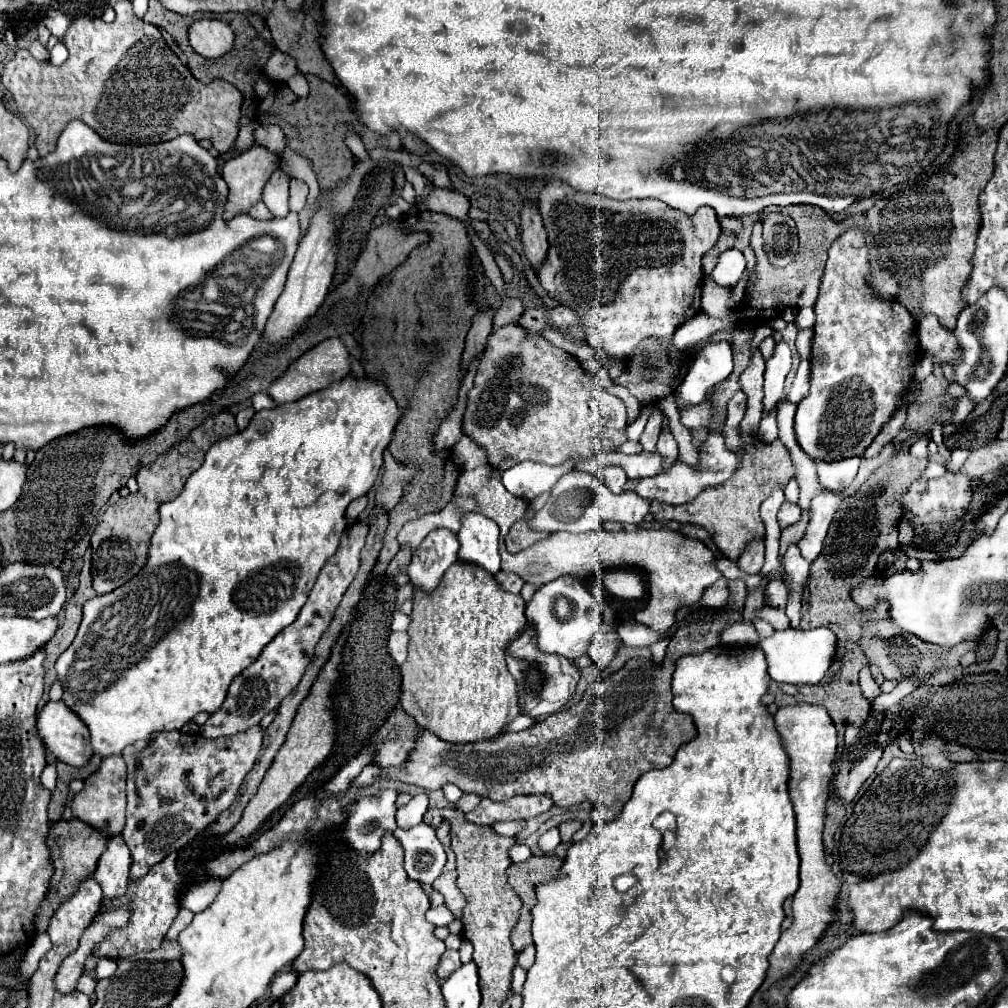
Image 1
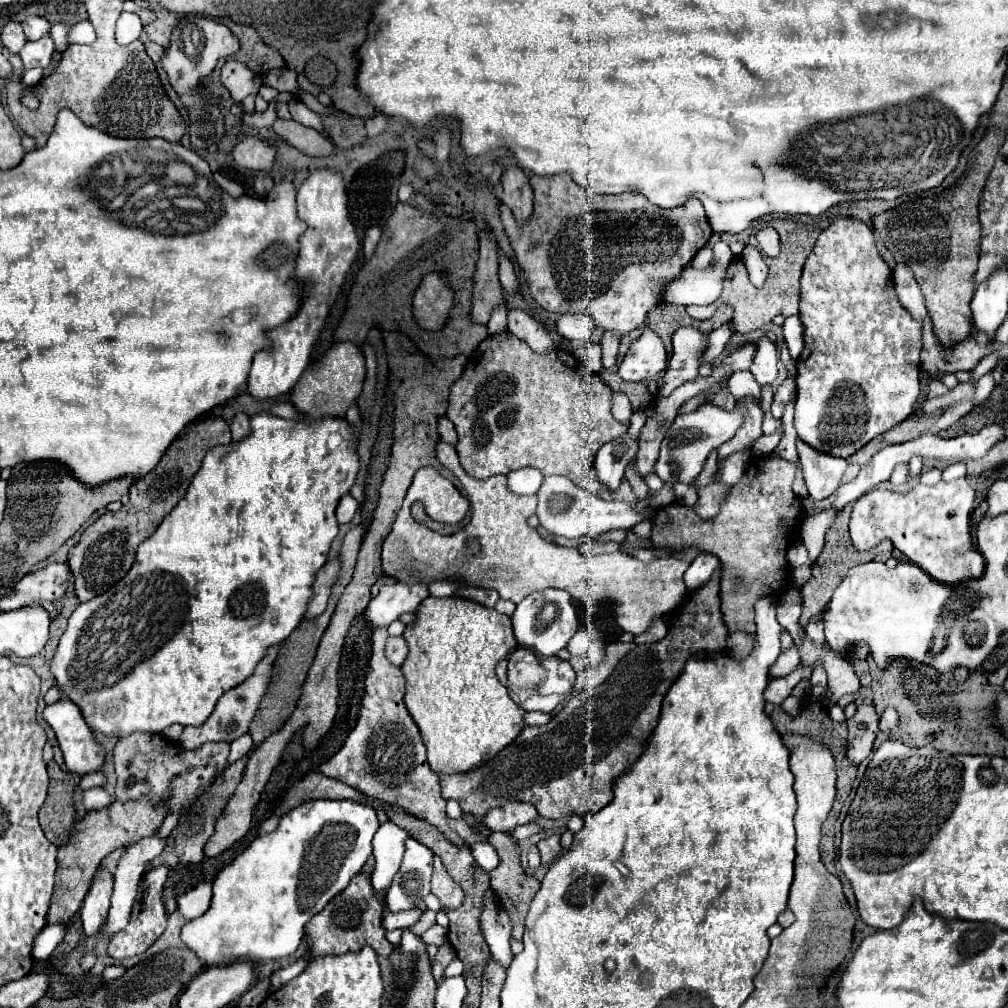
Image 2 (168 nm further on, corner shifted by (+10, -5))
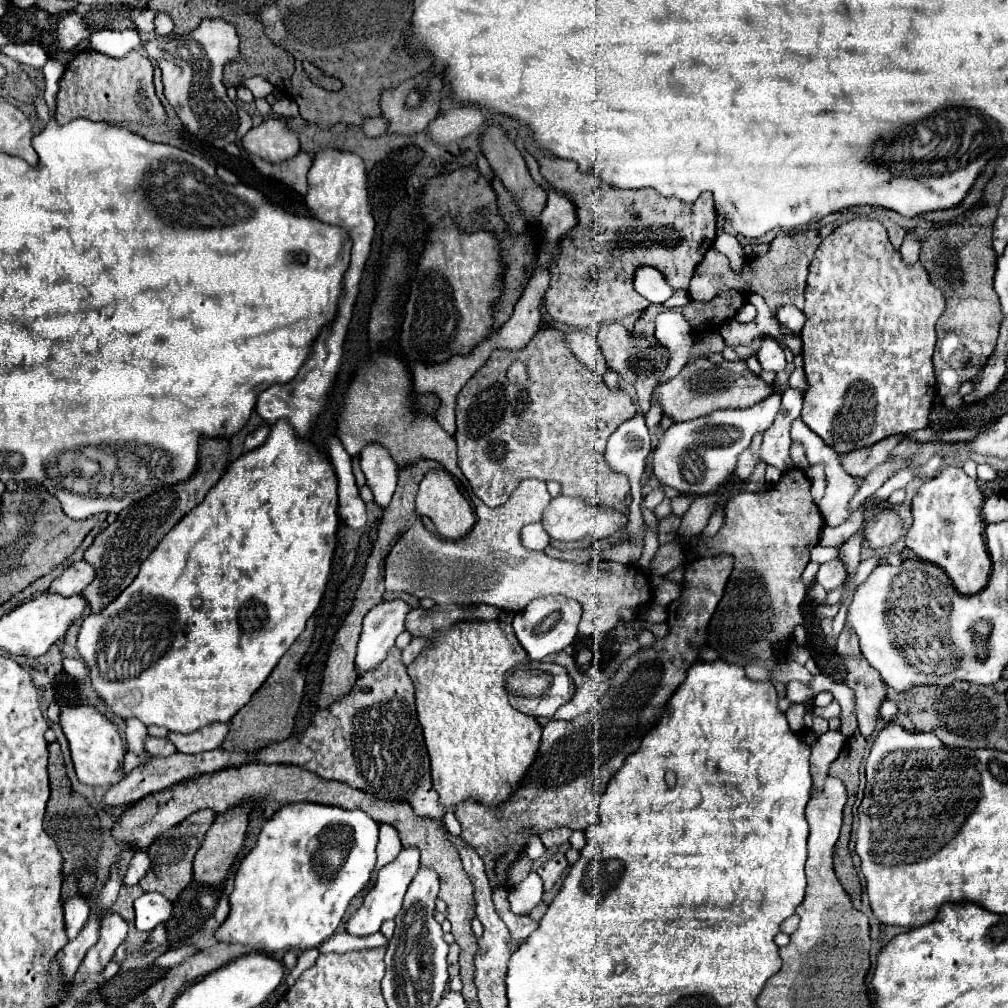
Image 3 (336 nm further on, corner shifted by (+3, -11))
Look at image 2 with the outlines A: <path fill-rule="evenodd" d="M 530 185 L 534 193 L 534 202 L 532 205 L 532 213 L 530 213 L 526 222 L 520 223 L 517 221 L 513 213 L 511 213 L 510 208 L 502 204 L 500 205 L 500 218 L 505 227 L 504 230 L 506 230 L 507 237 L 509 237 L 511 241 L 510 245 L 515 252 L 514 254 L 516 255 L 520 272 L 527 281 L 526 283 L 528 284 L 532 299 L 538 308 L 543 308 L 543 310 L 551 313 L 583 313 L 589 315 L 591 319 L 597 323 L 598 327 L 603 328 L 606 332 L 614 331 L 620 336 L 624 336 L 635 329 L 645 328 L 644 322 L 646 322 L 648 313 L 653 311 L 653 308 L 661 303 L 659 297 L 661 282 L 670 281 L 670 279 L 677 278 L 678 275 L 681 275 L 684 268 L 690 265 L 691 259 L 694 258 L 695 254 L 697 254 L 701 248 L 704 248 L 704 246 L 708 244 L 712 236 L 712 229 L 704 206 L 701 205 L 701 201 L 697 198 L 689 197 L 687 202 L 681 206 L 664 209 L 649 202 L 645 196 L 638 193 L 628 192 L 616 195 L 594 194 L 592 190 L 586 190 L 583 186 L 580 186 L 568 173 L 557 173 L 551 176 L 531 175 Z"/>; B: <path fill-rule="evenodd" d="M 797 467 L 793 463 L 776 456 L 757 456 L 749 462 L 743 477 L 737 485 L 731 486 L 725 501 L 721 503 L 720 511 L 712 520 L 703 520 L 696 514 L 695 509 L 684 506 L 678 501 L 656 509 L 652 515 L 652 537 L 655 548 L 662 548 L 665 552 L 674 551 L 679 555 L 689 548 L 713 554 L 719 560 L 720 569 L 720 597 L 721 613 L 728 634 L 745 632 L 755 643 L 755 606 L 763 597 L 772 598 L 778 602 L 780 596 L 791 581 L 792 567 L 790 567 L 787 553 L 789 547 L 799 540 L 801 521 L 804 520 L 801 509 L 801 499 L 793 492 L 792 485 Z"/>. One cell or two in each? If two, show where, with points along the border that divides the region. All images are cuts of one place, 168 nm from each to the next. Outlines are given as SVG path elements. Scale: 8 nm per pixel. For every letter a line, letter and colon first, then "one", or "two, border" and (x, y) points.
A: one
B: one

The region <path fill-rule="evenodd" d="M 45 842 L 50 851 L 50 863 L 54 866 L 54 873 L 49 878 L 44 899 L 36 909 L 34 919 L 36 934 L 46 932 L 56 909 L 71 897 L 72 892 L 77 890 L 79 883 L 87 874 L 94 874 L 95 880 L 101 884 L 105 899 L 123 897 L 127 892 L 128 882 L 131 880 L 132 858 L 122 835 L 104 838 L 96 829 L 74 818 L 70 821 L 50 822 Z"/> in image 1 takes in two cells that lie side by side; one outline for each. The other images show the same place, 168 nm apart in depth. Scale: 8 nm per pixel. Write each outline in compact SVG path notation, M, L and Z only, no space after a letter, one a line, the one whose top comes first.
M76 818L70 821L50 822L45 842L50 851L50 863L54 866L54 873L49 878L44 899L36 909L34 919L36 934L46 932L49 921L59 905L71 897L72 892L77 890L79 883L87 874L94 874L96 865L106 849L107 840L108 838L104 838L96 829L88 827Z
M122 835L110 837L96 865L94 877L101 884L105 899L123 897L131 880L131 852Z

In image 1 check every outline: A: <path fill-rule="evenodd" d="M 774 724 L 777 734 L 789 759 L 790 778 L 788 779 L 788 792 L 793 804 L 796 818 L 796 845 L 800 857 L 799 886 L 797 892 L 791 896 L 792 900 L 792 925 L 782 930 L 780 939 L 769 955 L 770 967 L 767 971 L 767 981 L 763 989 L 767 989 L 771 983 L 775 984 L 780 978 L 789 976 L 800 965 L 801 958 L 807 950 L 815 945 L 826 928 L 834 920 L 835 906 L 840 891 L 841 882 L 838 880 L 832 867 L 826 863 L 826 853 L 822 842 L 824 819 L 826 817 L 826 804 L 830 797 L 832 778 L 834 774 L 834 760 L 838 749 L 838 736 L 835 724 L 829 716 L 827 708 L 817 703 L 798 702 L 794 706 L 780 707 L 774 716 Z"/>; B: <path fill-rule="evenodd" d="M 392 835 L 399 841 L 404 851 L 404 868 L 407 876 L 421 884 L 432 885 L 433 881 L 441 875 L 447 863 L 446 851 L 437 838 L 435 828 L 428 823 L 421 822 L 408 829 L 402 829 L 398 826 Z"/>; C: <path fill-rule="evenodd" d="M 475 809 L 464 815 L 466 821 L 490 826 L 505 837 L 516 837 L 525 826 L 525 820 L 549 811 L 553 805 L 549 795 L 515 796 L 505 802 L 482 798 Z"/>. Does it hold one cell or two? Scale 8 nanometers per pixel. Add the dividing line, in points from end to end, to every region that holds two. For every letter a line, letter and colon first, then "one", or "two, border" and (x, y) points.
A: one
B: one
C: two, border (524, 820), (522, 818), (500, 820), (490, 826)

